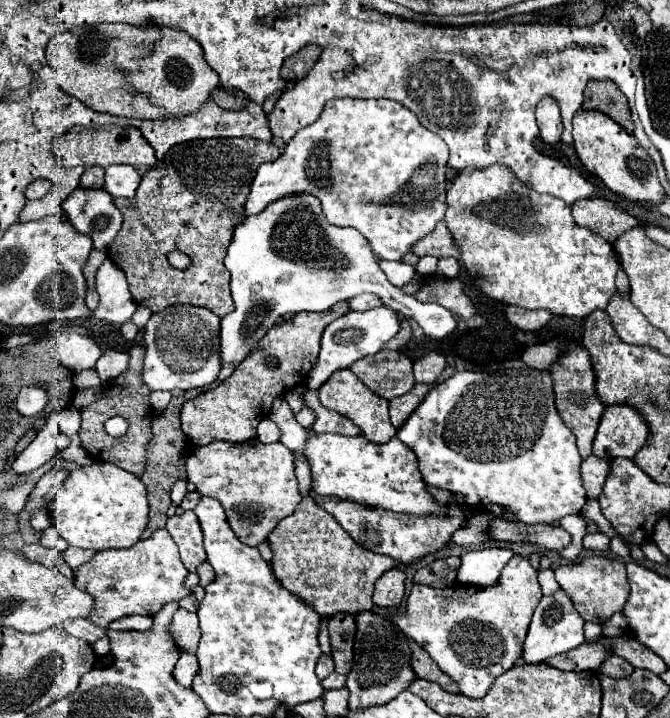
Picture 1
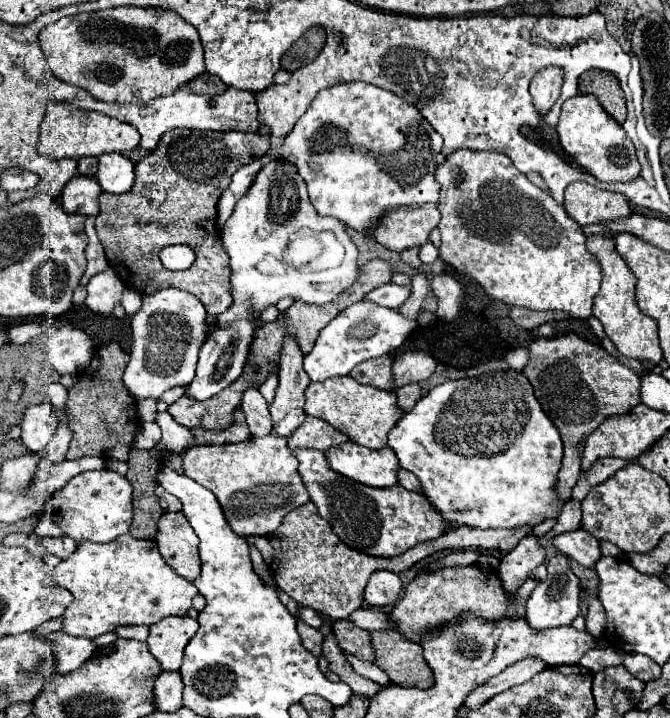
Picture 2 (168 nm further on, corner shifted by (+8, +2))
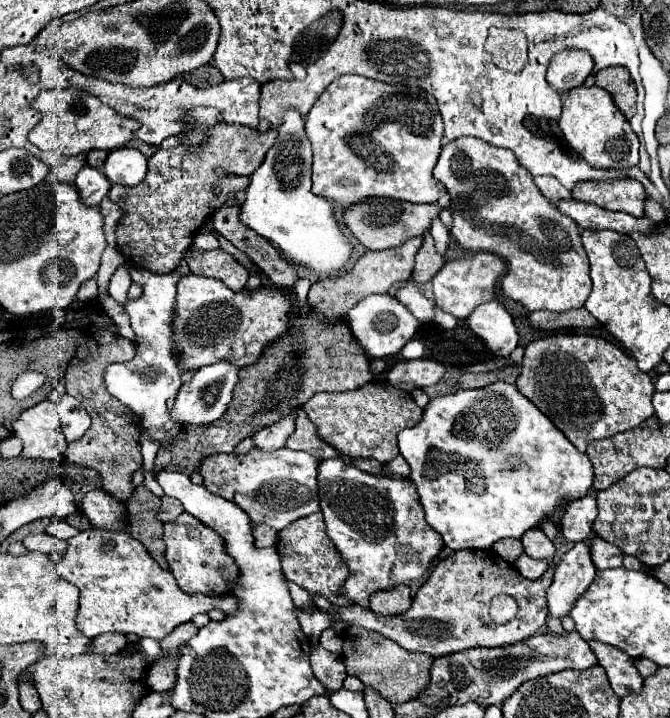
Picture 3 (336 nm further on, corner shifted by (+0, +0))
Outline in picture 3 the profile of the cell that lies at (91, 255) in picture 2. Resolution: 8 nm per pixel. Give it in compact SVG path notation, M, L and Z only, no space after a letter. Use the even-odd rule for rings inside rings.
M104 198L100 202L100 208L102 214L104 214L104 234L106 234L106 240L110 246L116 246L116 226L120 222L120 218L124 216L124 210L120 210L118 204L114 204L110 198Z

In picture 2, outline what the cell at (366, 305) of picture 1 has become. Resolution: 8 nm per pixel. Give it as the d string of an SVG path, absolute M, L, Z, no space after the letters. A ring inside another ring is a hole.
M388 282L388 284L368 292L364 296L364 300L366 302L376 302L378 306L386 306L386 308L398 308L398 306L404 304L404 300L408 296L410 296L410 288L408 286L398 286L394 282Z

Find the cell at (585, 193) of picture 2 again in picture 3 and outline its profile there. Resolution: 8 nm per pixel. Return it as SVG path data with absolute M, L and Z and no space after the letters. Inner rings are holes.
M634 178L608 182L580 182L572 190L572 198L590 202L606 210L618 210L632 216L644 216L644 186Z

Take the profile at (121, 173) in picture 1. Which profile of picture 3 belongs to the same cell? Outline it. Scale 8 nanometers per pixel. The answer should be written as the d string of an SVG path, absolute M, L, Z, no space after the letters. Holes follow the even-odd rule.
M116 148L108 154L102 172L112 184L140 184L146 176L146 156L136 148Z

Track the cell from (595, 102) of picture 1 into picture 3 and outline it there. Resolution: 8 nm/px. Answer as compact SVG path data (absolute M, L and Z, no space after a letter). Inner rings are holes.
M612 66L596 72L596 86L608 90L616 106L624 112L626 118L632 118L636 112L636 86L628 76L628 70L622 66Z

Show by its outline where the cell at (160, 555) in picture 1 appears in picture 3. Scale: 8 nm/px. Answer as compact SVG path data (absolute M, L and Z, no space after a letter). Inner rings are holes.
M92 528L70 538L68 550L58 564L58 574L80 590L76 622L86 636L124 632L162 640L176 626L192 620L198 612L218 608L226 614L236 614L240 604L232 594L218 598L200 594L186 596L186 592L178 588L172 572L162 570L138 540L128 532L112 532L104 528Z

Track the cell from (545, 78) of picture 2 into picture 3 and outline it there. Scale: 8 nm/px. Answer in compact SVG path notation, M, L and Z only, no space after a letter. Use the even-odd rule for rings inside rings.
M564 50L556 52L550 60L548 82L558 92L568 92L570 88L582 86L586 78L592 74L594 60L586 50Z

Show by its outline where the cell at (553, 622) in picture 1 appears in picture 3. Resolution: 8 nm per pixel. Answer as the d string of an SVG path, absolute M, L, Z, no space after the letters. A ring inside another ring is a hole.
M590 538L580 540L568 550L556 566L554 582L548 590L548 612L552 618L568 614L576 598L588 590L596 576L596 566L590 558Z

